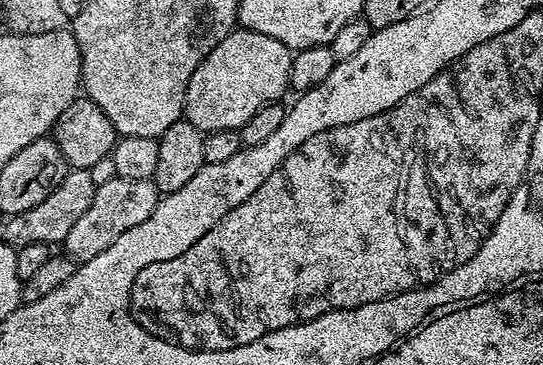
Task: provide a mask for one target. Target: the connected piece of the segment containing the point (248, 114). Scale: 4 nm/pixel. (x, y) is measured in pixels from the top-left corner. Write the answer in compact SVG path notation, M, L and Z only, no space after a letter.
M239 26L230 32L224 40L213 46L211 53L193 70L193 78L189 78L189 90L183 107L185 119L204 134L213 130L229 130L240 128L261 110L261 106L273 104L284 99L283 91L289 88L289 70L291 69L292 49L286 48L277 38L269 38L269 34L257 34L253 30Z

